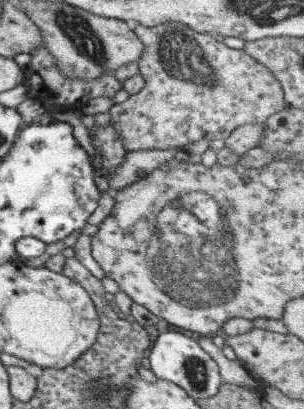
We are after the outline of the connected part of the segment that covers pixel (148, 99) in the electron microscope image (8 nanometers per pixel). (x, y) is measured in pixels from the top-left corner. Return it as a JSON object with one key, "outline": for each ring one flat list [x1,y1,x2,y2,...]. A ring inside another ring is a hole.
{"outline":[[132,23,131,28,138,36,138,39,144,44,140,57,137,60,139,74,143,77,144,85,139,92,129,95,125,101,121,103,113,103,109,110,110,122,121,136,121,142,126,151,134,150,171,150,171,148,184,148,187,149,192,143,197,140,215,140,226,139,229,133,238,126,244,124,262,124,265,119,275,112,287,106,284,101,284,94,280,87,279,81,272,75,272,72,265,68,260,62,257,62,253,57,241,50,233,50,227,48,221,41,215,41,212,35,202,32,192,32,189,29,184,29,180,24,160,24,159,26,143,26]]}

